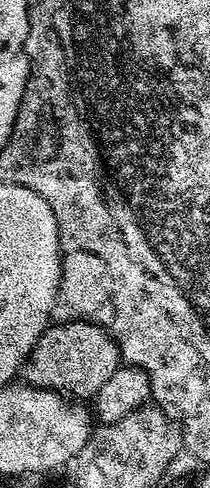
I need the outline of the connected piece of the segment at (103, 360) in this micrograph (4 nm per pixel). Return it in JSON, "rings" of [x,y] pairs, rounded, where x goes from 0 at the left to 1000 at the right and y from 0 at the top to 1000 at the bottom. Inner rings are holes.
{"rings":[[[286,656],[233,666],[224,676],[200,678],[190,695],[162,705],[162,713],[114,738],[95,754],[90,773],[138,791],[171,791],[200,797],[300,803],[362,820],[400,820],[414,811],[448,811],[524,770],[581,748],[571,711],[533,695],[514,678],[443,660],[395,656]]]}

